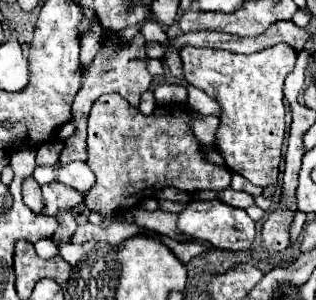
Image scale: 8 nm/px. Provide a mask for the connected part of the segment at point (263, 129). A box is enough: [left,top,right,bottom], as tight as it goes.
[180,43,295,187]

